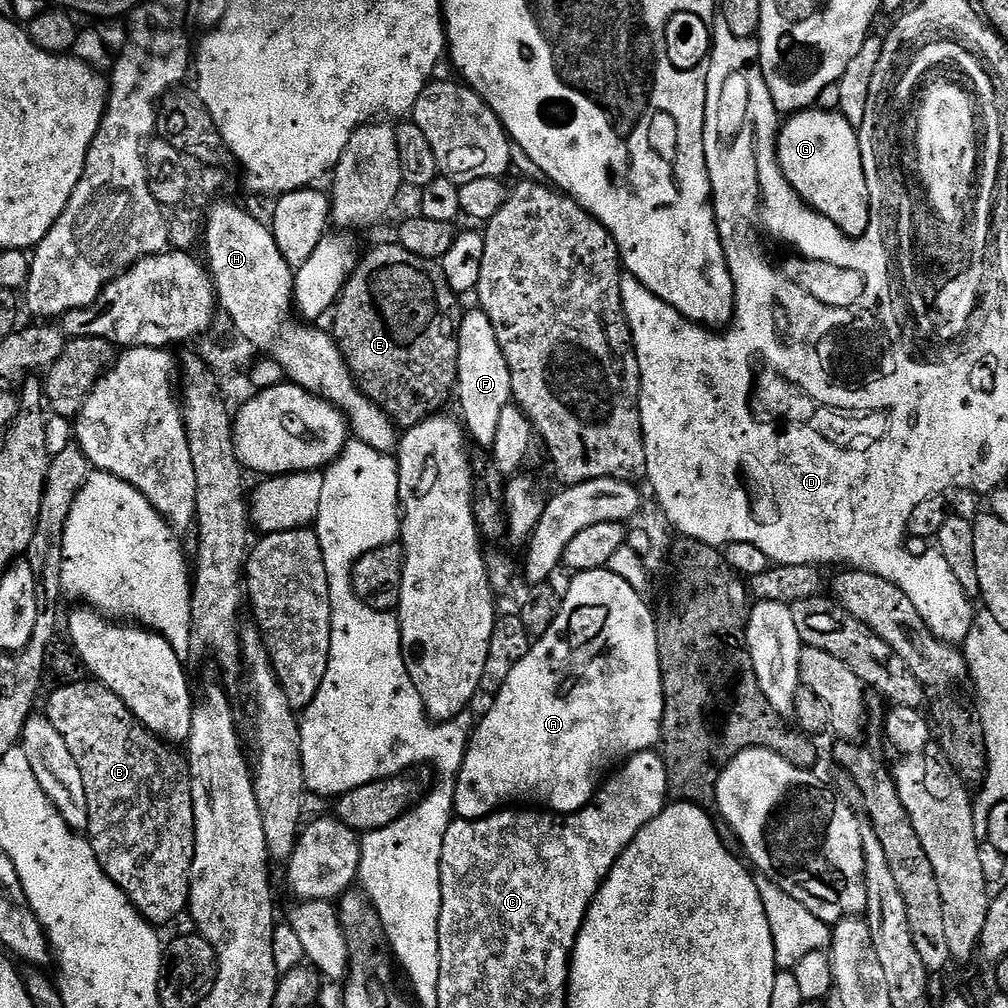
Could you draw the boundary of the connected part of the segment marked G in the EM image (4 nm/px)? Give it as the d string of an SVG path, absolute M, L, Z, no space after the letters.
M805 110L795 113L788 125L778 132L778 159L780 171L789 182L789 186L800 196L808 207L825 216L830 222L841 229L847 237L861 237L867 230L871 217L862 215L863 211L871 210L869 204L870 176L864 173L866 156L861 150L858 132L850 126L850 122L839 111L816 112Z

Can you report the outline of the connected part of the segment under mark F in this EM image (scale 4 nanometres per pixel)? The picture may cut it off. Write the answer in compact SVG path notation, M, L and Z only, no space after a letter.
M479 310L465 311L460 322L456 386L458 400L460 396L459 415L471 443L473 440L478 447L490 450L498 434L498 420L502 410L507 408L512 400L512 387L510 370L506 366L502 348L498 346L492 323L487 314Z

